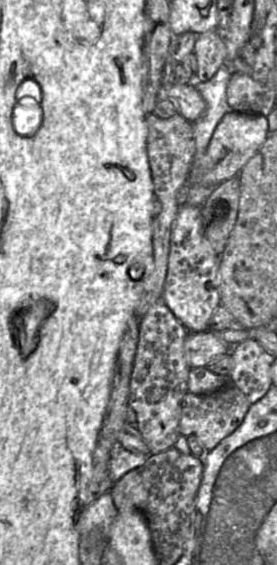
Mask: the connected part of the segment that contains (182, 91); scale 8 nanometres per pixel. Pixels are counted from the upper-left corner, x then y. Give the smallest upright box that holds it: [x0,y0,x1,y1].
[165,83,206,123]

